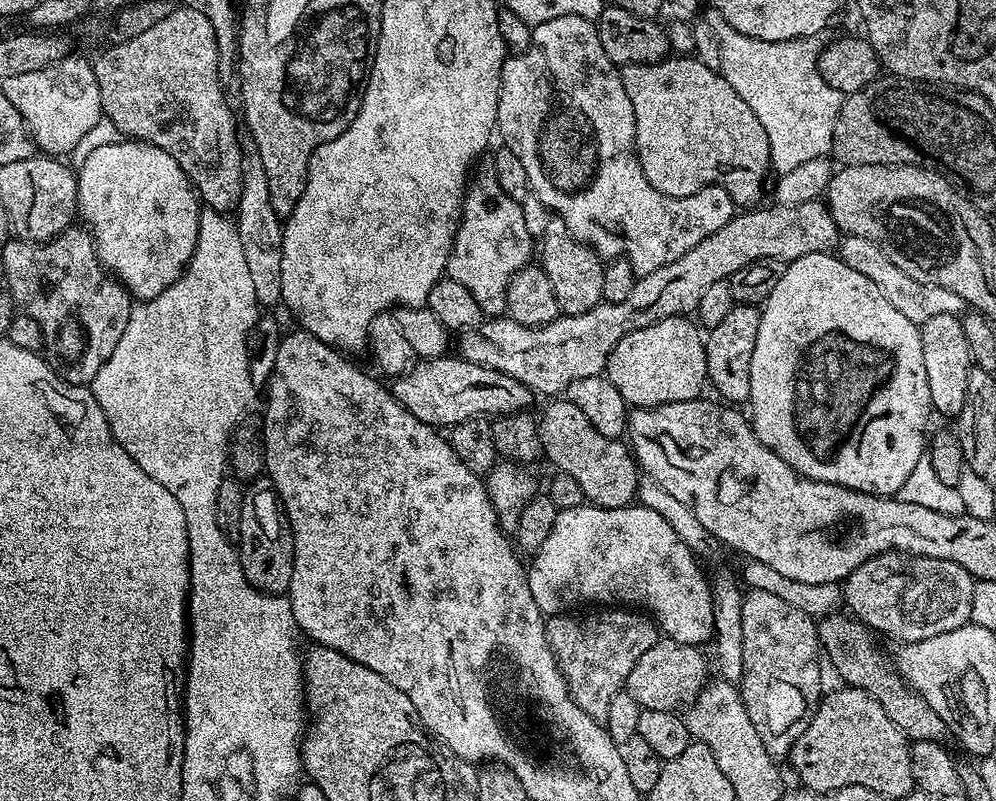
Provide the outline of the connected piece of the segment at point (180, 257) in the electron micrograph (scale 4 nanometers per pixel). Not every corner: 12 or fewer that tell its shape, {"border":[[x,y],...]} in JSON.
{"border":[[131,138],[79,165],[78,216],[137,301],[184,273],[202,204]]}

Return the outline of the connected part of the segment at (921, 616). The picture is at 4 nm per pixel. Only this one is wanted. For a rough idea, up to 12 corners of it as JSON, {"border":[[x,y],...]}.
{"border":[[884,552],[843,581],[847,611],[897,642],[972,619],[974,578]]}

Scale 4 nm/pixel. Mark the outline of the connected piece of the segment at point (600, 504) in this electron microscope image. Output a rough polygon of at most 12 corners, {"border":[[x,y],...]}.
{"border":[[567,398],[539,413],[540,451],[597,508],[626,508],[642,472]]}

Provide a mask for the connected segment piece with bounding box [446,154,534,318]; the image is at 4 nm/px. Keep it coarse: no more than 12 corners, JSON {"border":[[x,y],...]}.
{"border":[[495,155],[471,173],[446,269],[488,318],[534,237],[498,186]]}

